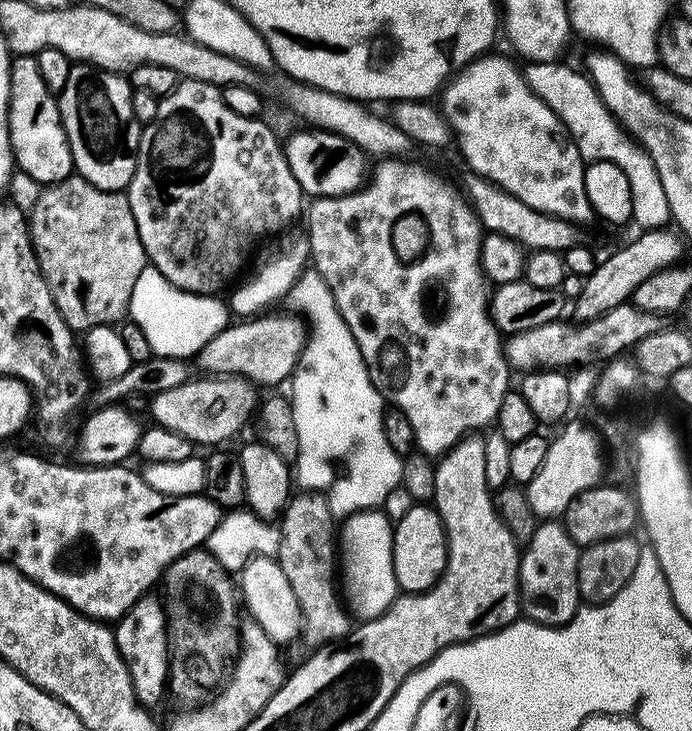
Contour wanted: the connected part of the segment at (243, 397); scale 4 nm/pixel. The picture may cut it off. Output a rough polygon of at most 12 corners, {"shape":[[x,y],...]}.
{"shape":[[241,376],[189,378],[151,397],[151,423],[220,446],[257,411]]}

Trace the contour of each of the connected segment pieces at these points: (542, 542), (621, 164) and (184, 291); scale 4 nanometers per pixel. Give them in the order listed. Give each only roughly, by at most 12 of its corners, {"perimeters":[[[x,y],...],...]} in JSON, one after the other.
{"perimeters":[[[537,523],[520,554],[520,606],[535,624],[569,624],[582,607],[581,545]],[[564,63],[526,79],[585,161],[614,162],[632,220],[665,227],[672,211],[654,162],[621,128],[591,79]],[[145,266],[127,315],[153,357],[184,360],[230,323],[215,295]]]}

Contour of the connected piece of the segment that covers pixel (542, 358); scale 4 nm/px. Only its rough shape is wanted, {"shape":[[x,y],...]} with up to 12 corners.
{"shape":[[619,304],[570,328],[511,335],[509,369],[566,368],[619,357],[661,317]]}

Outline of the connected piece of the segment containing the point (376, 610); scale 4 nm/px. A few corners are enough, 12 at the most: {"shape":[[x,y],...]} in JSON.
{"shape":[[361,510],[339,525],[338,572],[357,621],[396,601],[393,521]]}

